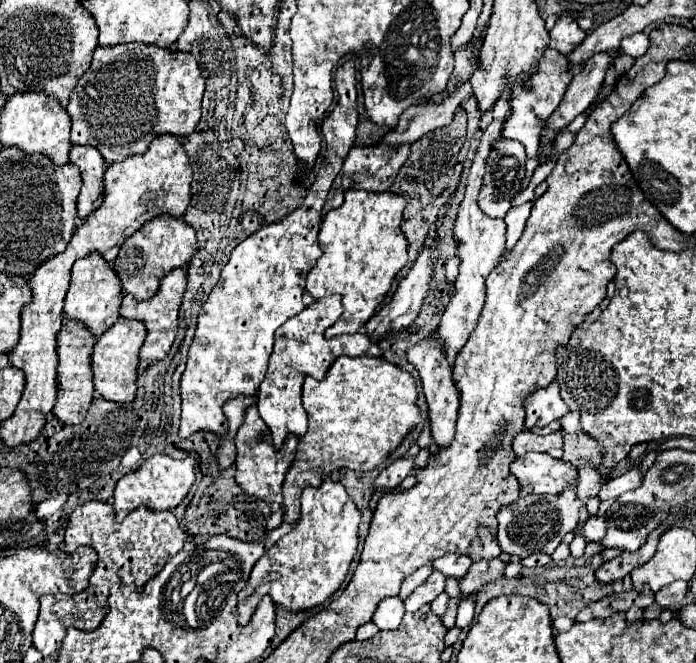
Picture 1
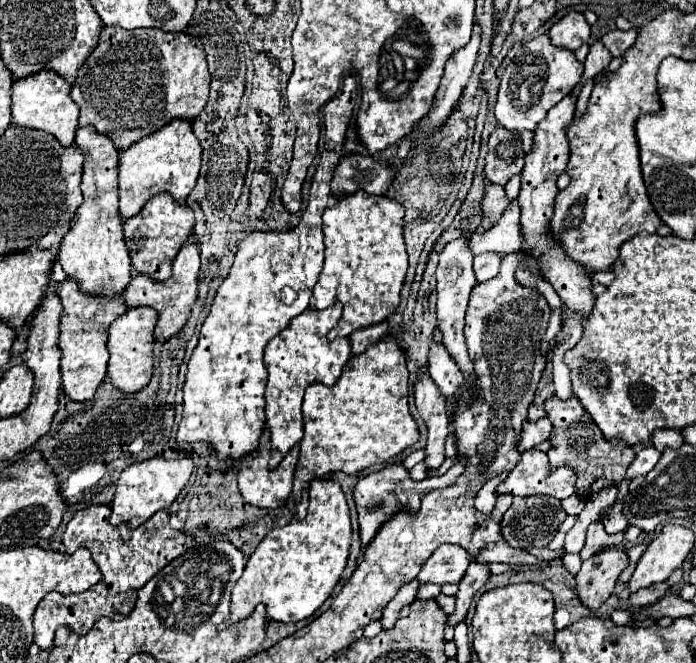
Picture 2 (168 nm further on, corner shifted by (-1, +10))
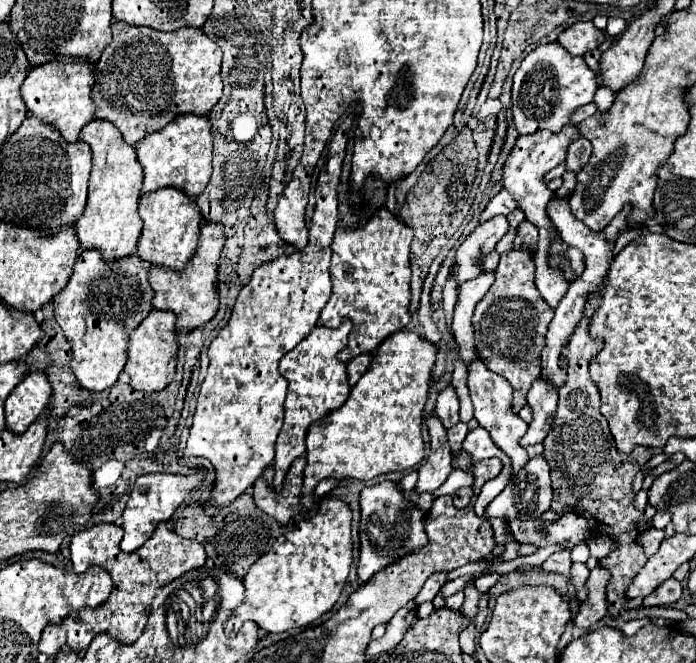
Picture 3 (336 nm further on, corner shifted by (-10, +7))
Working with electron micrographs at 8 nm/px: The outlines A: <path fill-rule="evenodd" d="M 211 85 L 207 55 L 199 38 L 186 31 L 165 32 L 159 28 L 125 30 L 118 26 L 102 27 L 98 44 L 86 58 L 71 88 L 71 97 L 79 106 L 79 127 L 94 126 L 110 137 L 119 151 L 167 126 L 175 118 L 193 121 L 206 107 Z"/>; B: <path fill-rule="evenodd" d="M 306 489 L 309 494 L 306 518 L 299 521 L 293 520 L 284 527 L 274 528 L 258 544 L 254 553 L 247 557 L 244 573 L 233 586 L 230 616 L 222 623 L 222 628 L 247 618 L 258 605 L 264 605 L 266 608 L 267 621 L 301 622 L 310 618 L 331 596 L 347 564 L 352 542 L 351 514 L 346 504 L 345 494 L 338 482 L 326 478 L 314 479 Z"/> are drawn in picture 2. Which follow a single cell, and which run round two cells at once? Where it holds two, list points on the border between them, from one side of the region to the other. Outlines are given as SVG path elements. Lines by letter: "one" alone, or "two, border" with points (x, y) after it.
A: one
B: one

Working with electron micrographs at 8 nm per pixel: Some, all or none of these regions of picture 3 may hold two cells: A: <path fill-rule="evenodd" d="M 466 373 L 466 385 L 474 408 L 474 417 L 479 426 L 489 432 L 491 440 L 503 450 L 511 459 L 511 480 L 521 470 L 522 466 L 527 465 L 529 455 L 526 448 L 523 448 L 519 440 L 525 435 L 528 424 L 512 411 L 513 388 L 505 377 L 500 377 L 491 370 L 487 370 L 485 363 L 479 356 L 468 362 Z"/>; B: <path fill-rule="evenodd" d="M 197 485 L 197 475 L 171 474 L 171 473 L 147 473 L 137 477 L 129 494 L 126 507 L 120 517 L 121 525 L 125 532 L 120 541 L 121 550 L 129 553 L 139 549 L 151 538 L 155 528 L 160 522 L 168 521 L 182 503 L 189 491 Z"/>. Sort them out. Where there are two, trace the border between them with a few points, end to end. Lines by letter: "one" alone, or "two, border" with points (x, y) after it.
A: one
B: one

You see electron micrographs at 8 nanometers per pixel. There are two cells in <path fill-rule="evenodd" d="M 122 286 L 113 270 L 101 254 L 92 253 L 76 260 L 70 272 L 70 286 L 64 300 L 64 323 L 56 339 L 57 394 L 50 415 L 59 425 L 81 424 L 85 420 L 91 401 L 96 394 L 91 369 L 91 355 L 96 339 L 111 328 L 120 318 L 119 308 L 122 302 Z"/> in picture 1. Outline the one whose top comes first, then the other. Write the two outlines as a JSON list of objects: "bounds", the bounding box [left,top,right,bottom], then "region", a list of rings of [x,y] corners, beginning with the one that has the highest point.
[{"bounds":[64,253,122,339],"region":[[[92,253],[76,260],[70,272],[70,286],[64,300],[64,321],[80,323],[86,327],[94,339],[99,339],[107,329],[120,318],[119,308],[122,302],[122,286],[113,270],[101,254]]]},{"bounds":[50,323,96,425],"region":[[[62,323],[56,339],[56,355],[58,356],[56,402],[50,413],[58,420],[59,425],[81,424],[86,418],[91,401],[96,394],[90,363],[94,344],[96,339],[80,323]]]}]

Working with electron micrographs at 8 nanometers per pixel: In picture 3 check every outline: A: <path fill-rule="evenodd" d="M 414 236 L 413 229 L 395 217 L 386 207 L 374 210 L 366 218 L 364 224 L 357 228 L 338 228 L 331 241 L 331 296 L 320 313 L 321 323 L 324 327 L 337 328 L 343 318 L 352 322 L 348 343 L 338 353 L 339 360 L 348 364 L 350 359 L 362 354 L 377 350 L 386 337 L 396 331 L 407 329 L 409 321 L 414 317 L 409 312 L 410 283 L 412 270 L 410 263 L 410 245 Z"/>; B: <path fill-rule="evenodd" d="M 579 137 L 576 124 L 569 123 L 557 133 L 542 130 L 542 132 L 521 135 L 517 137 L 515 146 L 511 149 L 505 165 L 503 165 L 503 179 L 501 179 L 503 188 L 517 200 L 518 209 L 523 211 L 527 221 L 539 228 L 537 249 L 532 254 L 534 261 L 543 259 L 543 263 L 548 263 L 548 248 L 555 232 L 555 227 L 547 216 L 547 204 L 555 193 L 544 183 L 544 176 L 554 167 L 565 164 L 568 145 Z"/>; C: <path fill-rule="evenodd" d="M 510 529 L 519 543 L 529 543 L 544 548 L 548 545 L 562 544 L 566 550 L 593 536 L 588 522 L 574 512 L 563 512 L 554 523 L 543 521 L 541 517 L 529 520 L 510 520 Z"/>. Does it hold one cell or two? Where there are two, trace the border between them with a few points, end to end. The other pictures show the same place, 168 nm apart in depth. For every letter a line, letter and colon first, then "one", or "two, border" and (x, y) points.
A: one
B: one
C: one

